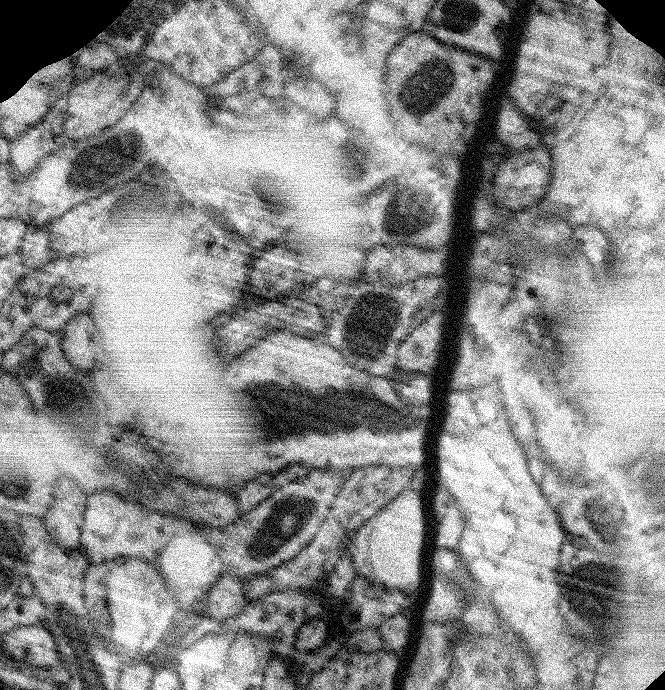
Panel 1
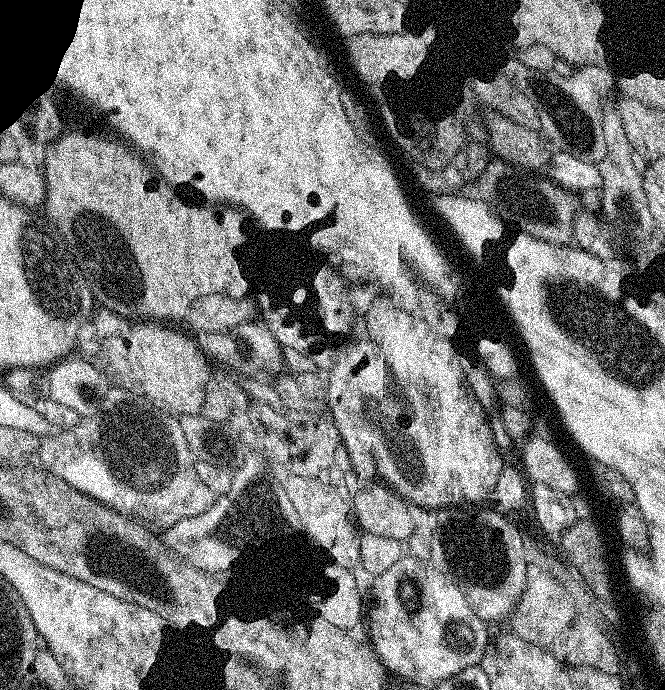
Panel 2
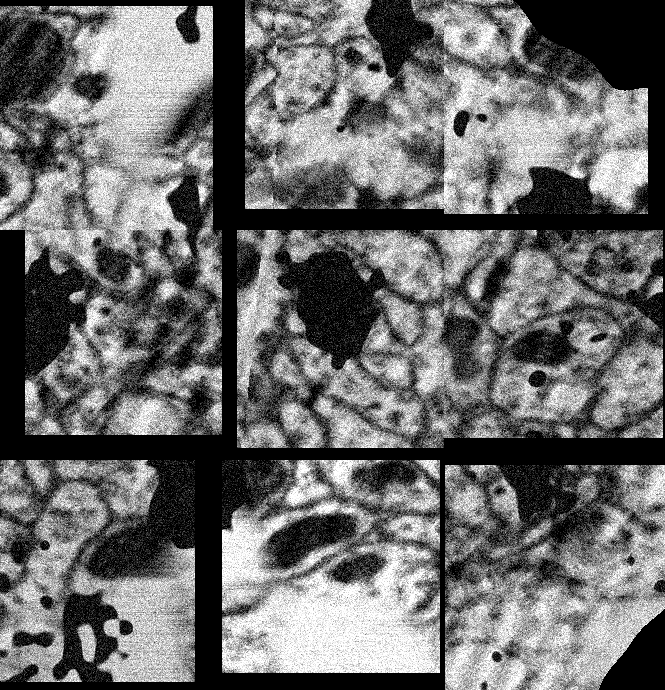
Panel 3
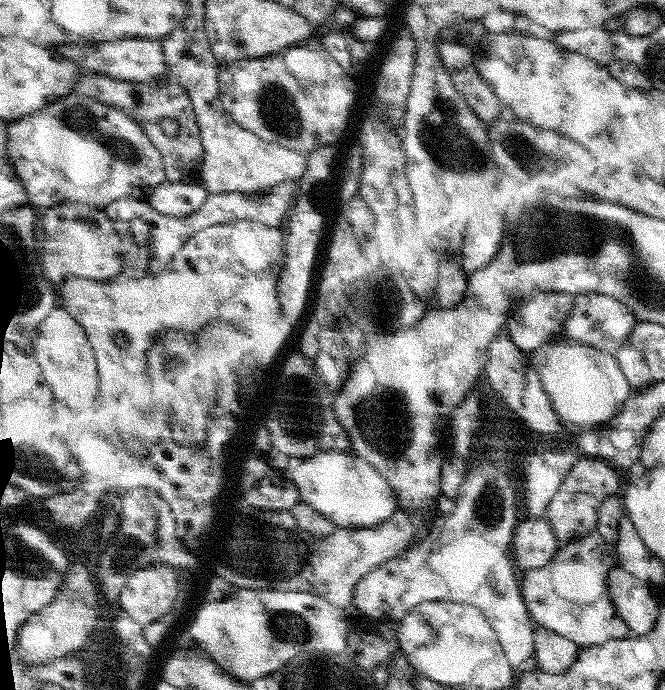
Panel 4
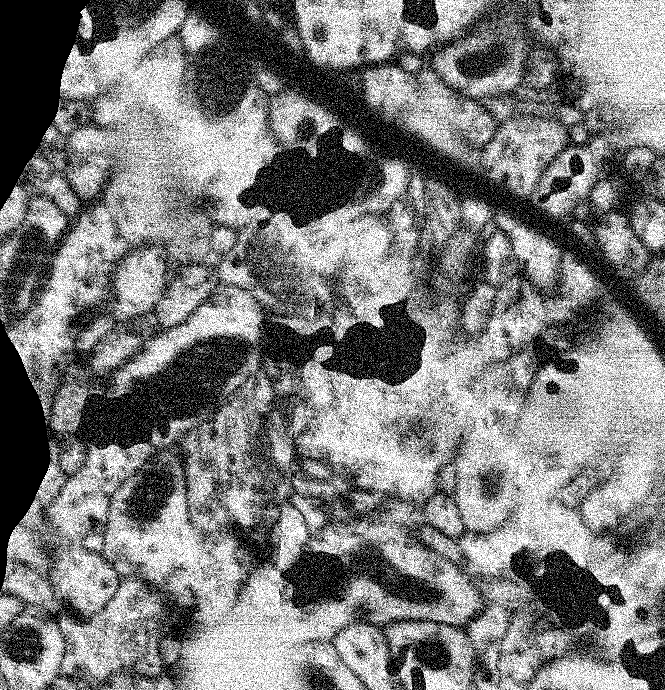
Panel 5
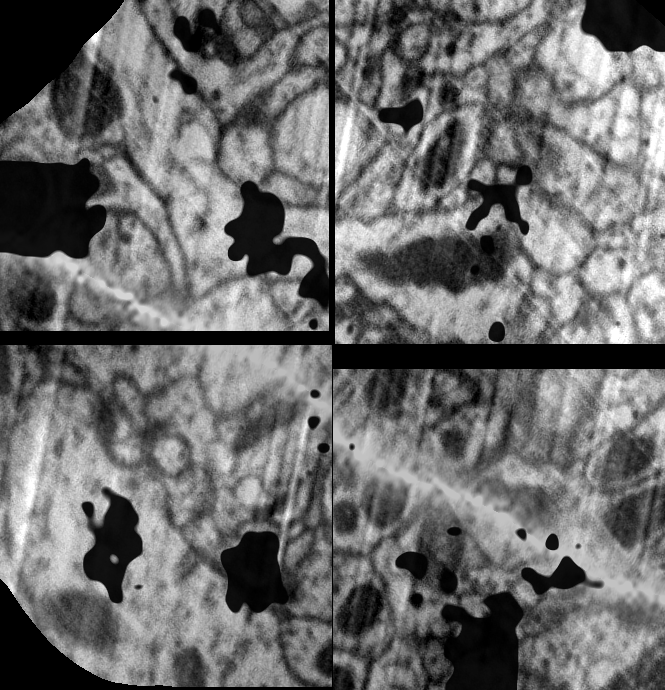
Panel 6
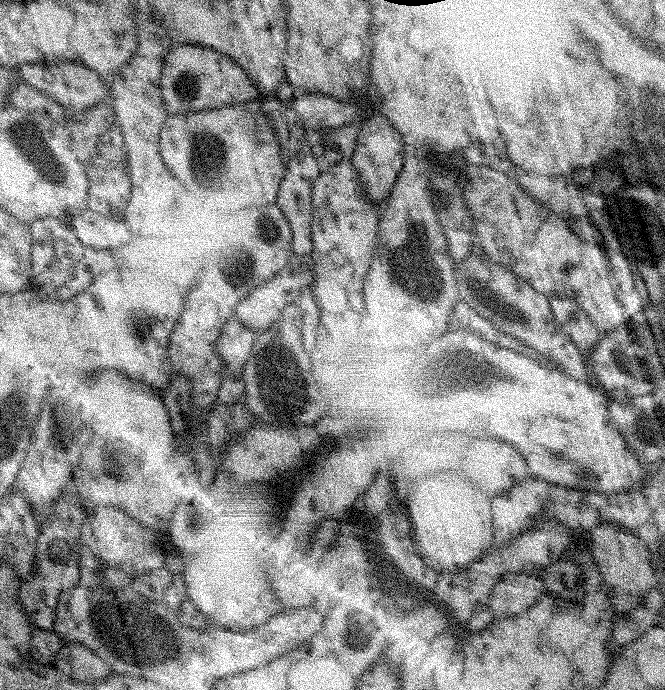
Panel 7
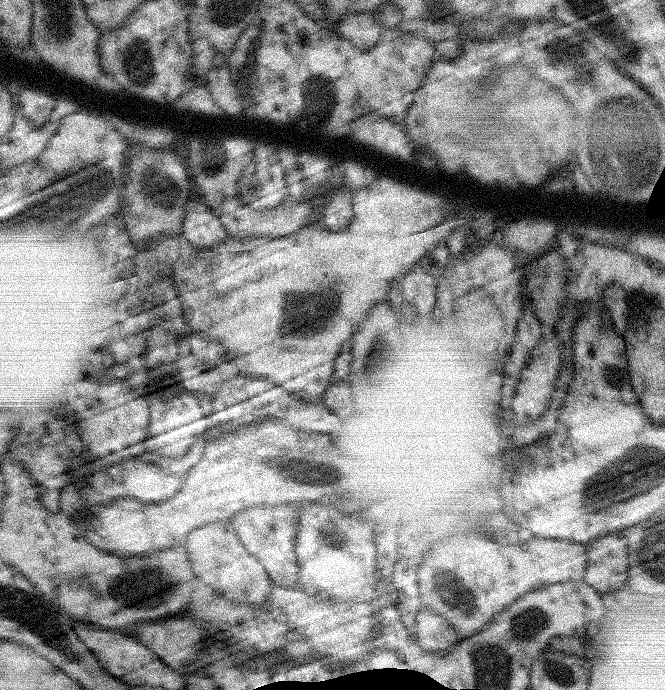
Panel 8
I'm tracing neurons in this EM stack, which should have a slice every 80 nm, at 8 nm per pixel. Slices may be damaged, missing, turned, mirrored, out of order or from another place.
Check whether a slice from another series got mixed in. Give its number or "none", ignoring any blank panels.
2

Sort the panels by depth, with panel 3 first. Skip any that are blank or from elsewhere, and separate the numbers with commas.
3, 4, 7, 1, 6, 8, 5

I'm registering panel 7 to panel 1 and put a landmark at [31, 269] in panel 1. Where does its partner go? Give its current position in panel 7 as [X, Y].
[21, 549]

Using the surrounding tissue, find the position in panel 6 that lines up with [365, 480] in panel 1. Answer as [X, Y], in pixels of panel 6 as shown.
[377, 198]

